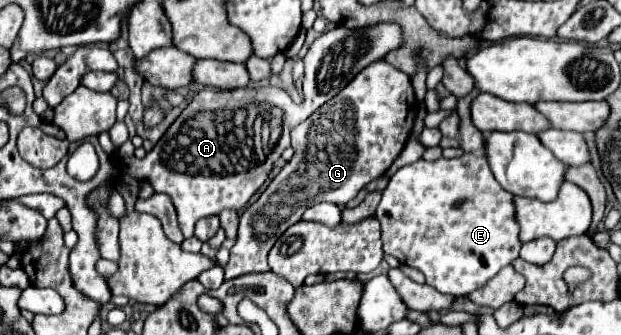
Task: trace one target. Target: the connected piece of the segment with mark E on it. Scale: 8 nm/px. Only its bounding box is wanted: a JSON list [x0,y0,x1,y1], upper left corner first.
[375,153,523,297]

